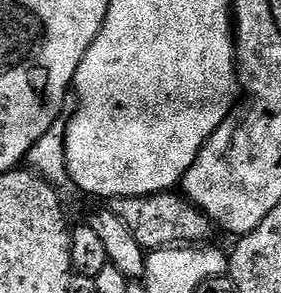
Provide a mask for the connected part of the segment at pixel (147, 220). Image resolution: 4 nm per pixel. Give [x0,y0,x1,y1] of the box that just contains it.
[109,191,211,250]

